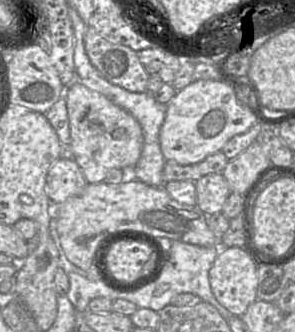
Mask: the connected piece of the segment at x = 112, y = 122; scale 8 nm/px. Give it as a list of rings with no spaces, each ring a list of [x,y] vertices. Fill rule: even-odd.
[[[77,82],[64,86],[73,159],[88,184],[101,183],[112,169],[135,167],[144,143],[139,122],[96,91]]]

